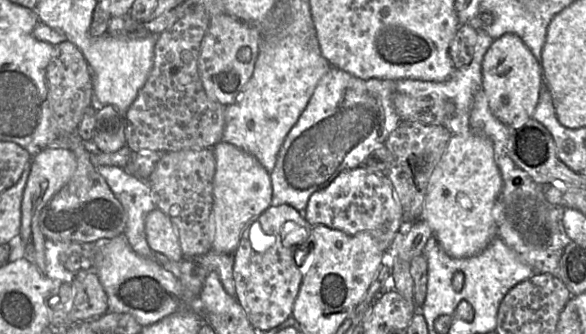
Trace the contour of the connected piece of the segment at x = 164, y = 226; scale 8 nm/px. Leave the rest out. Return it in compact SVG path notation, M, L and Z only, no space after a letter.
M156 208L147 215L145 232L147 243L153 251L163 253L173 262L183 260L177 230L163 211Z

